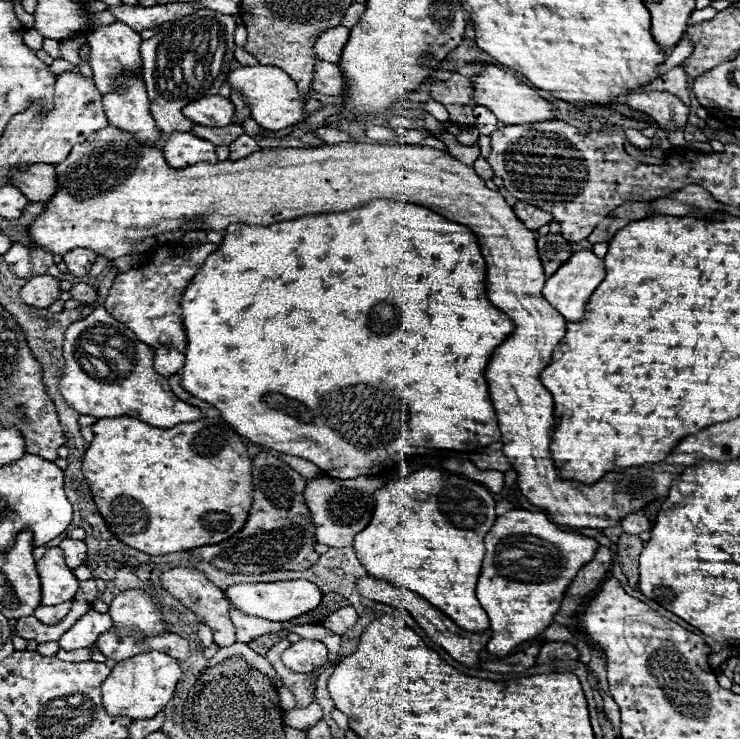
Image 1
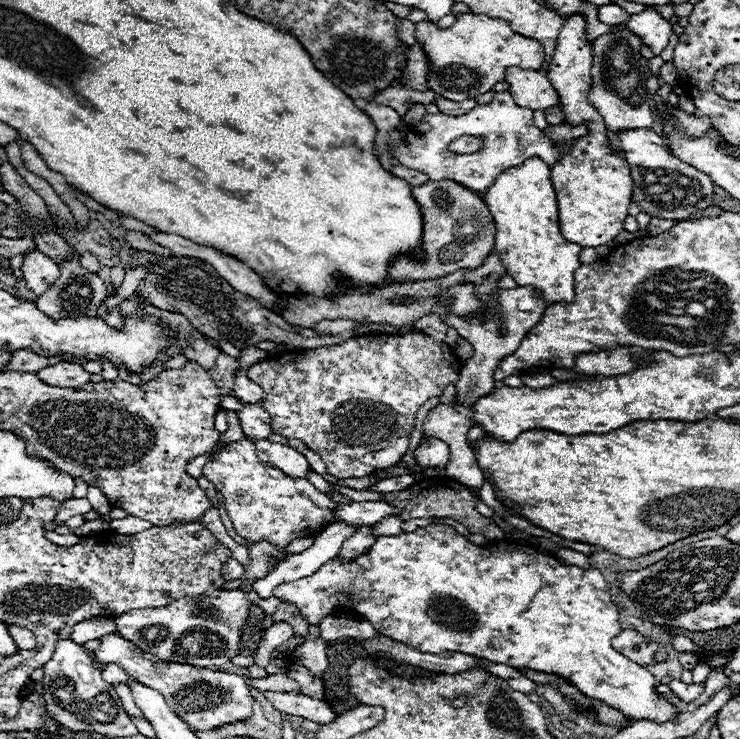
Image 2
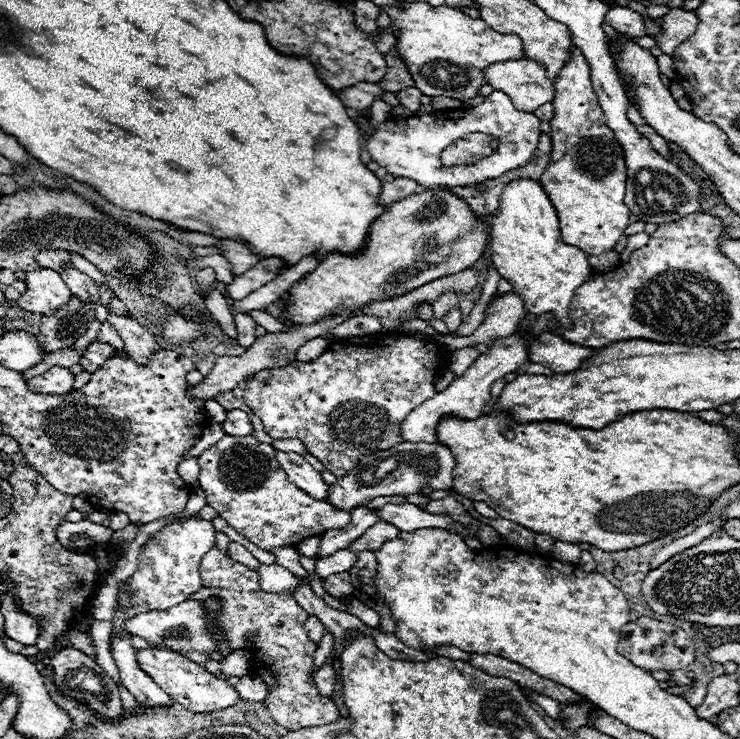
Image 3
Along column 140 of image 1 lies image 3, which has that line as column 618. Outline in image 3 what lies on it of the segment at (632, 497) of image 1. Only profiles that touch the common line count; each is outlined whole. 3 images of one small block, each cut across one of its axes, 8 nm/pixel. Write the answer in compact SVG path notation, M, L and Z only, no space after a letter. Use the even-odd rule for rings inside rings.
M572 46L570 62L556 76L552 104L552 154L546 172L540 176L540 184L558 212L562 240L590 256L598 256L612 250L630 224L630 210L624 204L626 162L622 146L606 126L590 80L590 66L576 46Z

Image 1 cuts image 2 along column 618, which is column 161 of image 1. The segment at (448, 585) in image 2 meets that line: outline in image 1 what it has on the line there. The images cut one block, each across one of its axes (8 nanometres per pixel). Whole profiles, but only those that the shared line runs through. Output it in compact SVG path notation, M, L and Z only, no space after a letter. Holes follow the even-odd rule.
M126 590L118 594L108 608L114 626L136 626L140 638L144 634L154 636L168 632L168 628L162 624L160 610L152 604L150 596L144 590ZM144 652L132 658L126 658L112 668L110 676L102 684L104 710L110 716L130 716L132 720L148 720L164 710L170 702L174 688L182 676L180 664L176 658L166 656L164 652Z

